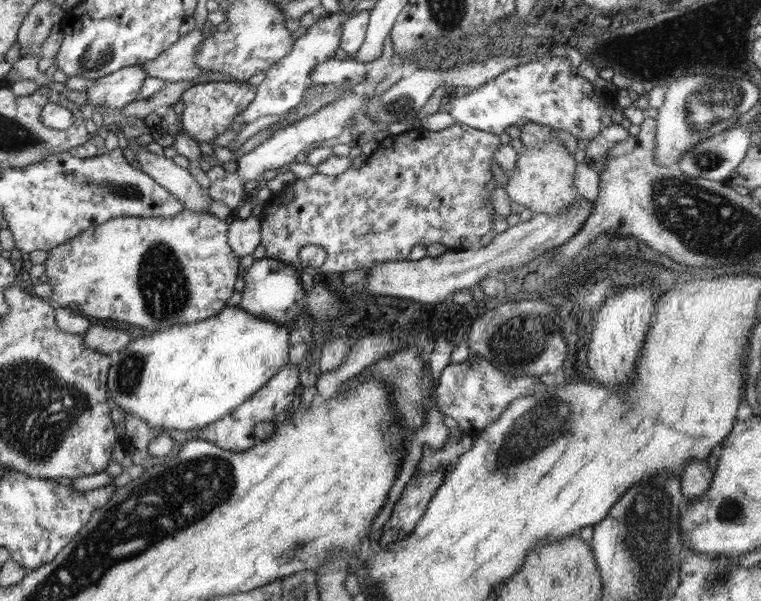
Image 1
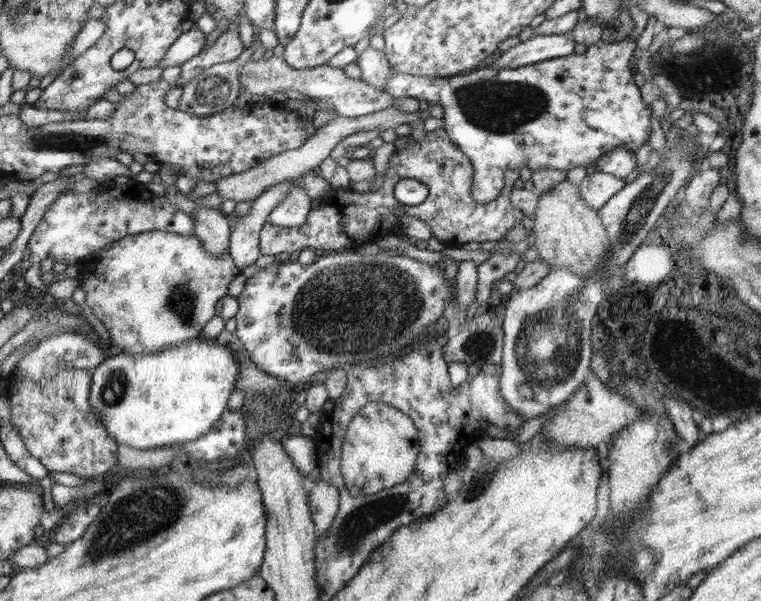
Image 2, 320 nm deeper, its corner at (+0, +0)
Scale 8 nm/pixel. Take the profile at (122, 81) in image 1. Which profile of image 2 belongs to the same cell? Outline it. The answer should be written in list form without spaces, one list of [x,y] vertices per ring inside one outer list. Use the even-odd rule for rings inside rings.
[[[191,24],[168,49],[160,67],[164,70],[168,66],[181,66],[187,60],[189,61],[203,52],[205,46],[207,46],[206,35],[196,25]]]

